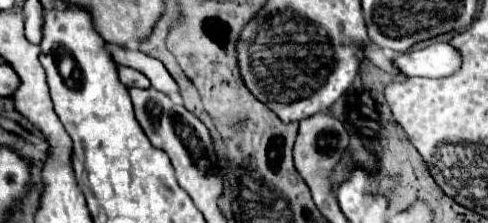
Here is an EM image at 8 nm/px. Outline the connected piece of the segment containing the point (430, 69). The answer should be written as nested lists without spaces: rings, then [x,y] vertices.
[[[435,43],[421,51],[407,51],[391,61],[405,77],[447,77],[461,65],[457,49],[447,43]]]

